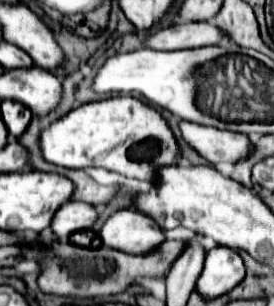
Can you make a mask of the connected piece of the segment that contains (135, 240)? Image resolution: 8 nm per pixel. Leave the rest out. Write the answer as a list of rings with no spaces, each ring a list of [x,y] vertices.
[[[121,209],[113,213],[99,229],[99,237],[107,247],[125,253],[147,253],[163,243],[163,231],[155,221],[133,209]]]

